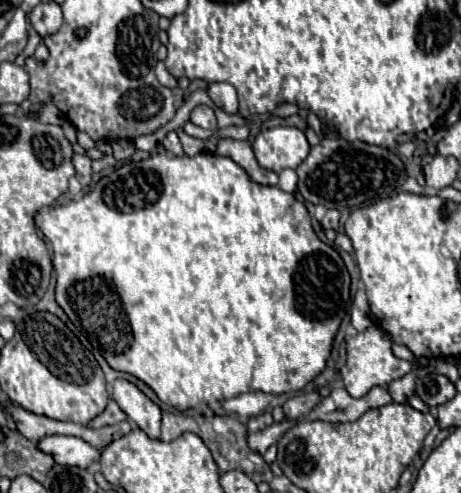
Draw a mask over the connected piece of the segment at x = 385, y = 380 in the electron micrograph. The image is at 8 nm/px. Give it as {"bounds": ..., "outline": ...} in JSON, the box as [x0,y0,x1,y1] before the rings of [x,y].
{"bounds":[339,325,413,397],"outline":[[[371,325],[369,329],[357,333],[347,341],[347,365],[339,371],[341,379],[345,383],[345,389],[351,397],[363,397],[371,387],[375,385],[389,385],[391,381],[399,379],[401,375],[413,371],[413,365],[409,361],[403,361],[393,355],[391,351],[391,335],[383,331],[377,325]]]}

